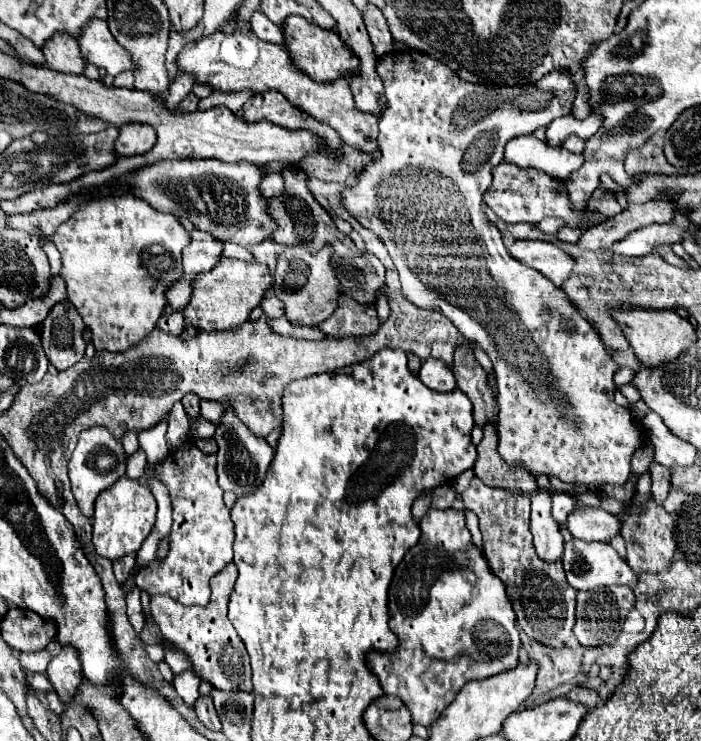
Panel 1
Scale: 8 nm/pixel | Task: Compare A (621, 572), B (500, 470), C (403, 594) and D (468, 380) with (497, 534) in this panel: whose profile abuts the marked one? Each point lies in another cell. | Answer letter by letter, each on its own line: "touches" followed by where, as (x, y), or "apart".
A: touches (566, 578)
B: touches (500, 488)
C: touches (504, 589)
D: apart

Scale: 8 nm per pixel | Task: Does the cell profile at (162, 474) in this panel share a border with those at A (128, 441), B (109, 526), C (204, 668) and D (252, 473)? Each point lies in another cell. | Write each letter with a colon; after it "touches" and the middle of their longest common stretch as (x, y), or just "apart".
A: apart
B: touches (142, 484)
C: touches (194, 604)
D: touches (216, 475)

